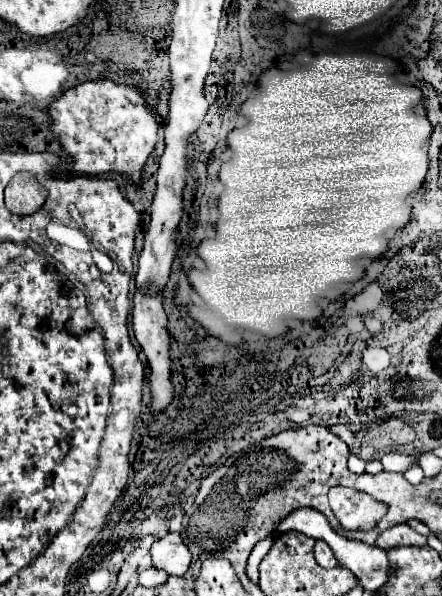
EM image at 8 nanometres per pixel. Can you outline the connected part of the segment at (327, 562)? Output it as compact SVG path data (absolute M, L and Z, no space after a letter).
M316 540L314 544L314 556L316 556L316 562L324 568L336 568L336 558L332 554L332 548L324 542L324 540Z

